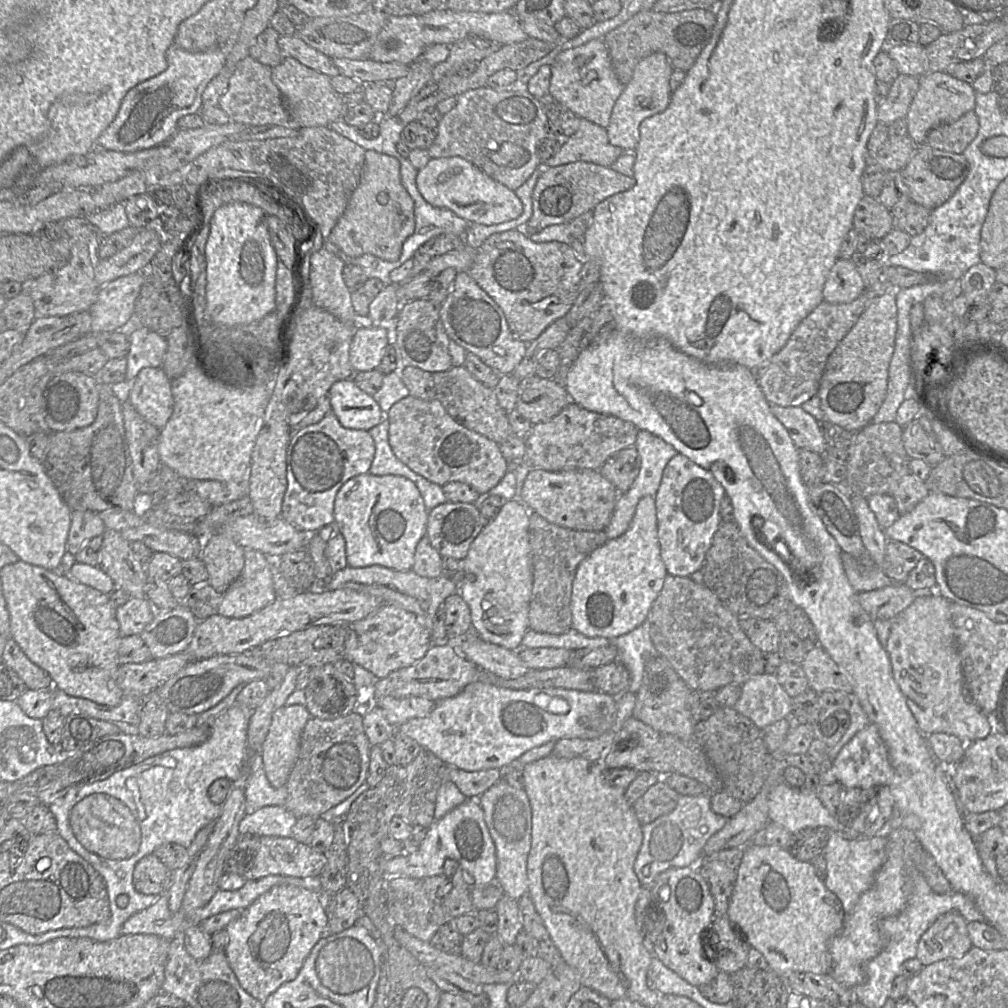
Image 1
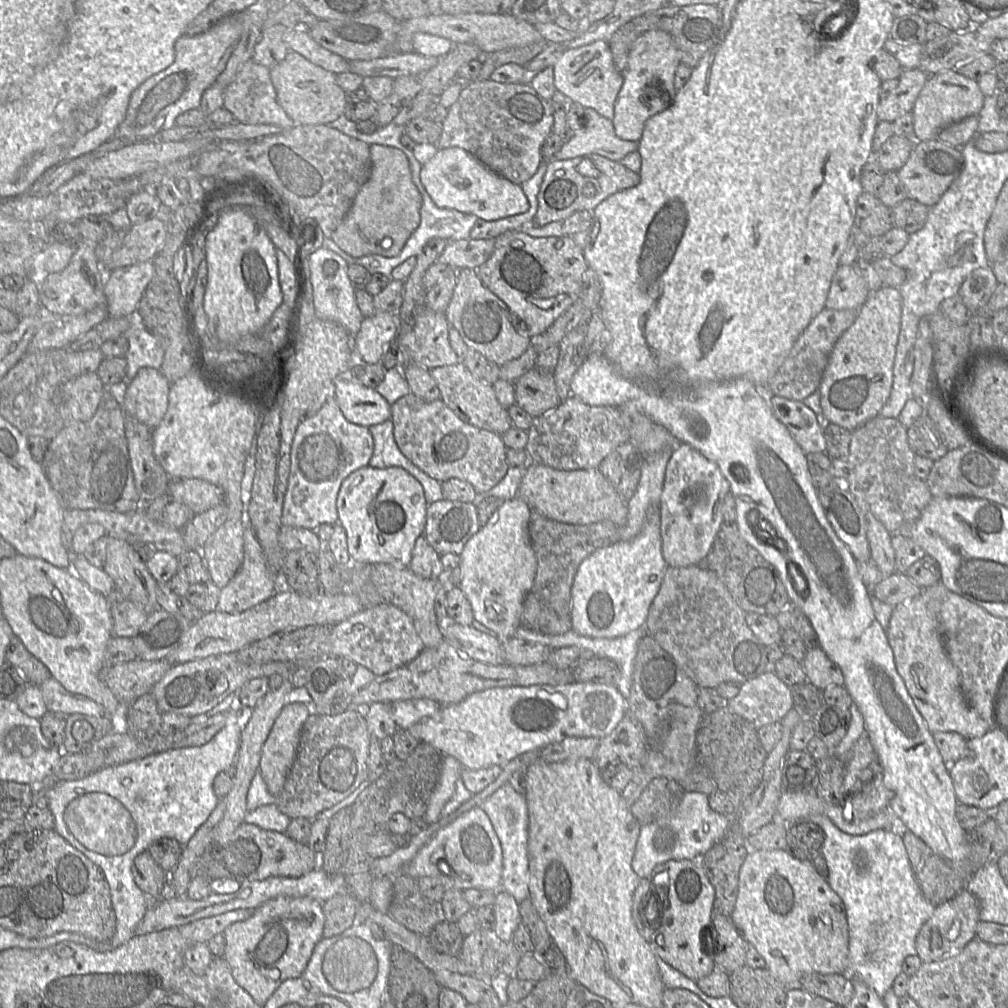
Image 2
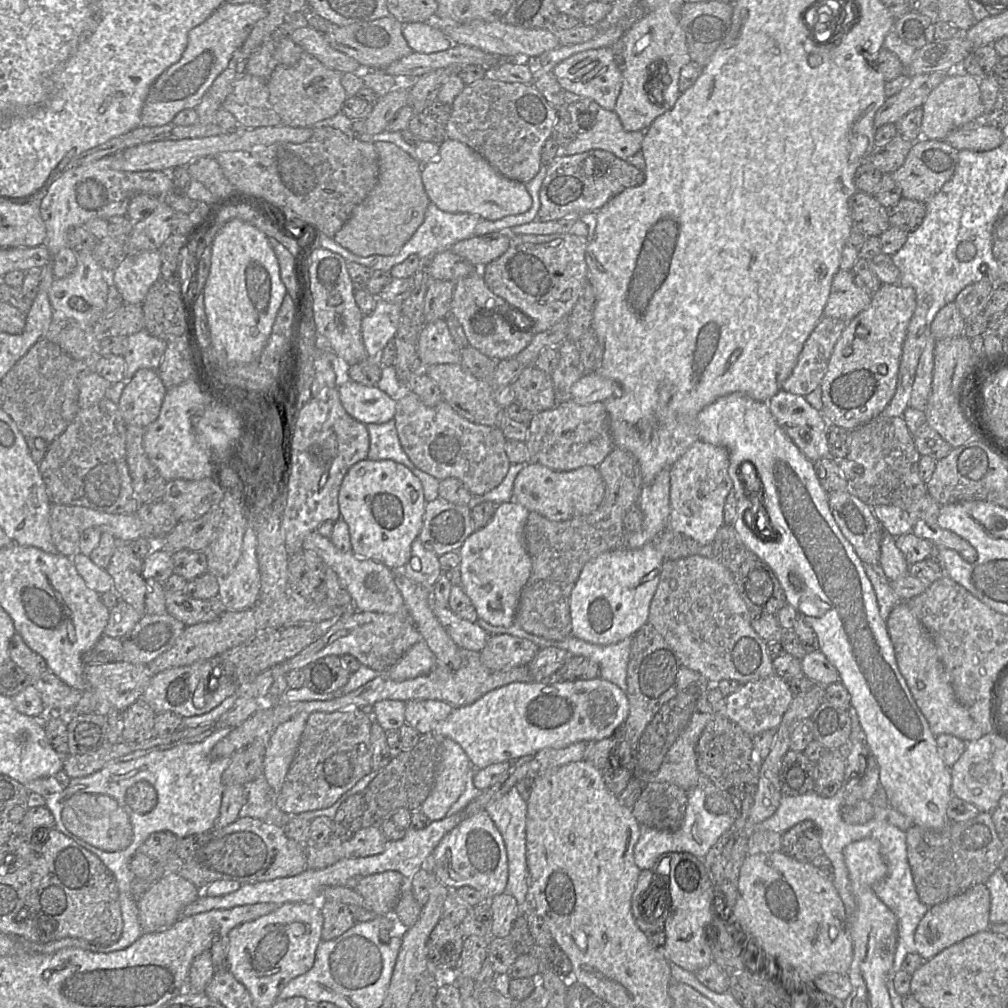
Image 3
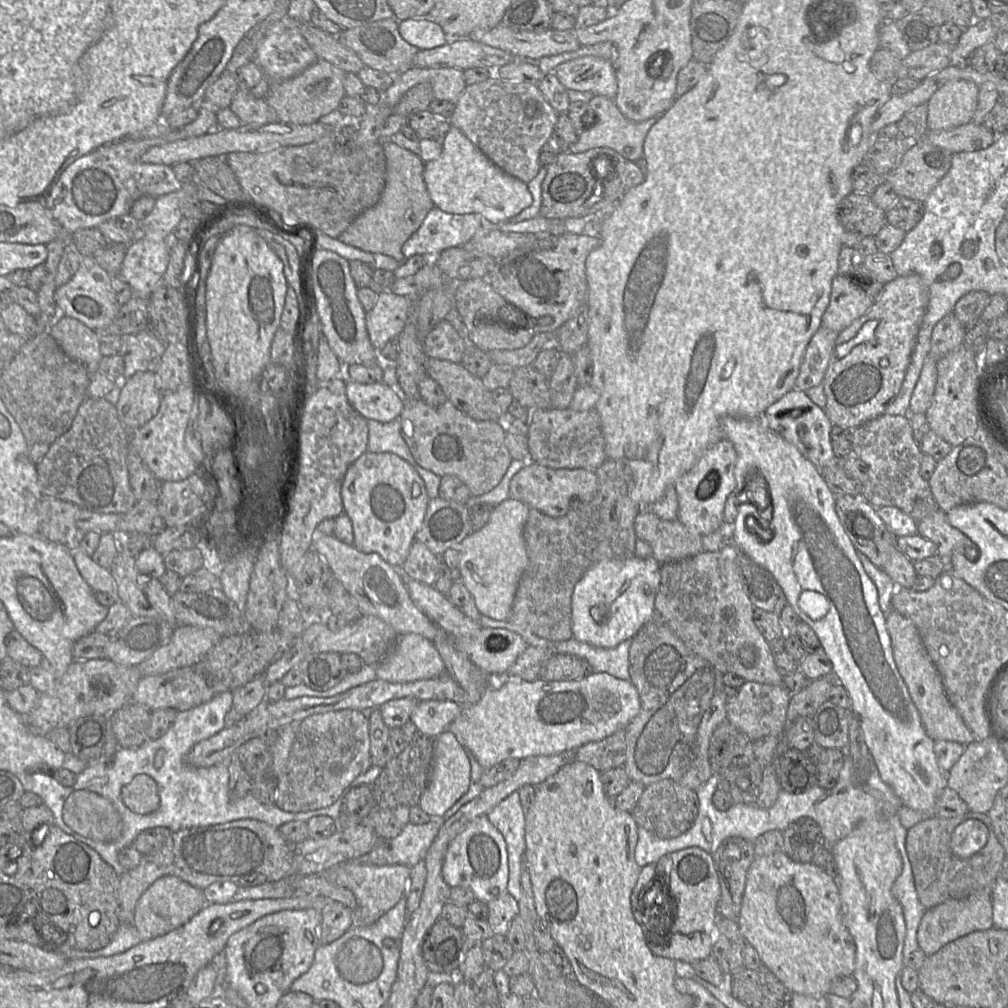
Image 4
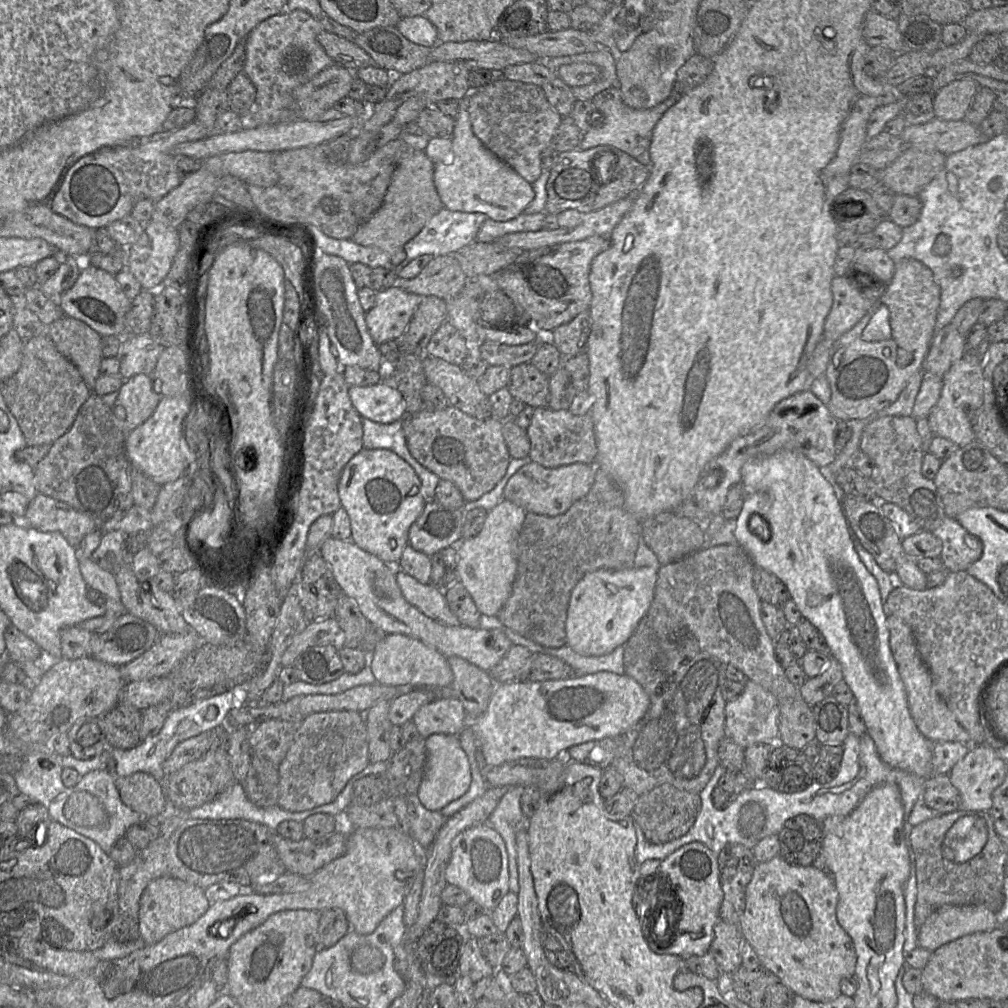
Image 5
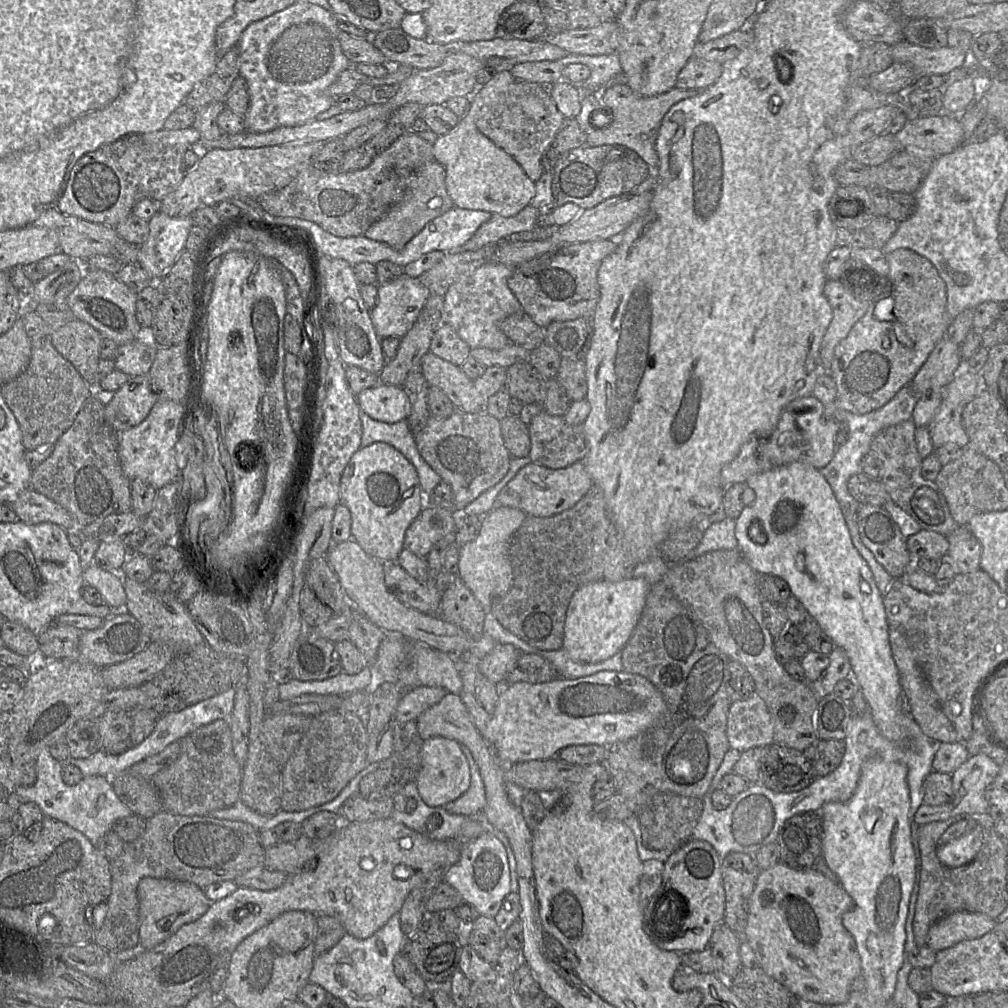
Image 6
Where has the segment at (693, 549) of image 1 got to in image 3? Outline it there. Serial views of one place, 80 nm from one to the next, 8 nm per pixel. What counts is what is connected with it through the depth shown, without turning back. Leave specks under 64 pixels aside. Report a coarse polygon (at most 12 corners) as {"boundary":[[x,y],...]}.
{"boundary":[[698,440],[670,467],[667,527],[711,544],[733,484]]}

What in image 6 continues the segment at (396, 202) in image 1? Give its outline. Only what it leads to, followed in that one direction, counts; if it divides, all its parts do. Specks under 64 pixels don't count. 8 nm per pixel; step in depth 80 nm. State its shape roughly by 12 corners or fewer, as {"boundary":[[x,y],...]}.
{"boundary":[[445,167],[409,176],[402,198],[364,236],[401,250],[454,207]]}

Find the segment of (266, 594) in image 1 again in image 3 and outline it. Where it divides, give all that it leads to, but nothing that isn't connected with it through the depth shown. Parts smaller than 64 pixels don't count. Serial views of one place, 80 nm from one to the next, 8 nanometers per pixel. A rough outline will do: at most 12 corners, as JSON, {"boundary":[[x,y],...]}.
{"boundary":[[248,525],[238,563],[219,579],[226,611],[260,595],[257,536]]}

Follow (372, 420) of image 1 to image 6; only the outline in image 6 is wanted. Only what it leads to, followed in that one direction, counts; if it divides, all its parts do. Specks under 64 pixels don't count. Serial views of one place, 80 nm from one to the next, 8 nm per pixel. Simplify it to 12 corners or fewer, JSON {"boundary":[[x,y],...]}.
{"boundary":[[378,383],[356,395],[372,419],[394,423],[408,416],[401,386]]}

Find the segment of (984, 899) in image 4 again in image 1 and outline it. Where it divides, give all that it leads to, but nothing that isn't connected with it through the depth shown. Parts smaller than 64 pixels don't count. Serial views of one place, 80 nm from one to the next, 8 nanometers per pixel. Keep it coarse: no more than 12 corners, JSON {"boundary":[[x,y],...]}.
{"boundary":[[957,911],[942,914],[919,939],[927,966],[973,946]]}

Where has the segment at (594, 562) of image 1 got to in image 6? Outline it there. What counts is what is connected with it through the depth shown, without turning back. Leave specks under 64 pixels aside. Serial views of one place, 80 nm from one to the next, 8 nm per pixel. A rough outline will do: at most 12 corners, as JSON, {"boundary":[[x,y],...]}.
{"boundary":[[637,577],[581,586],[562,649],[598,663],[622,651],[650,587]]}

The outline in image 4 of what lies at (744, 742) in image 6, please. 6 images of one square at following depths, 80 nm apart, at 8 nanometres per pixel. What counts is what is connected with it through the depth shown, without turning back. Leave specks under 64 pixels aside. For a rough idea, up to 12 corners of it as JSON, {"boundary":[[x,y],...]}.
{"boundary":[[745,681],[726,719],[755,741],[782,737],[791,693]]}

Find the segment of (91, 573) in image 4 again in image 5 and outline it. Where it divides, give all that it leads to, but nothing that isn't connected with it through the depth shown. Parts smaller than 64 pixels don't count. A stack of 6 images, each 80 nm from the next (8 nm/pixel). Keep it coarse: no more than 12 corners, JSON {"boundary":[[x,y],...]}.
{"boundary":[[80,556],[79,568],[89,588],[109,602],[120,601],[114,573]]}

